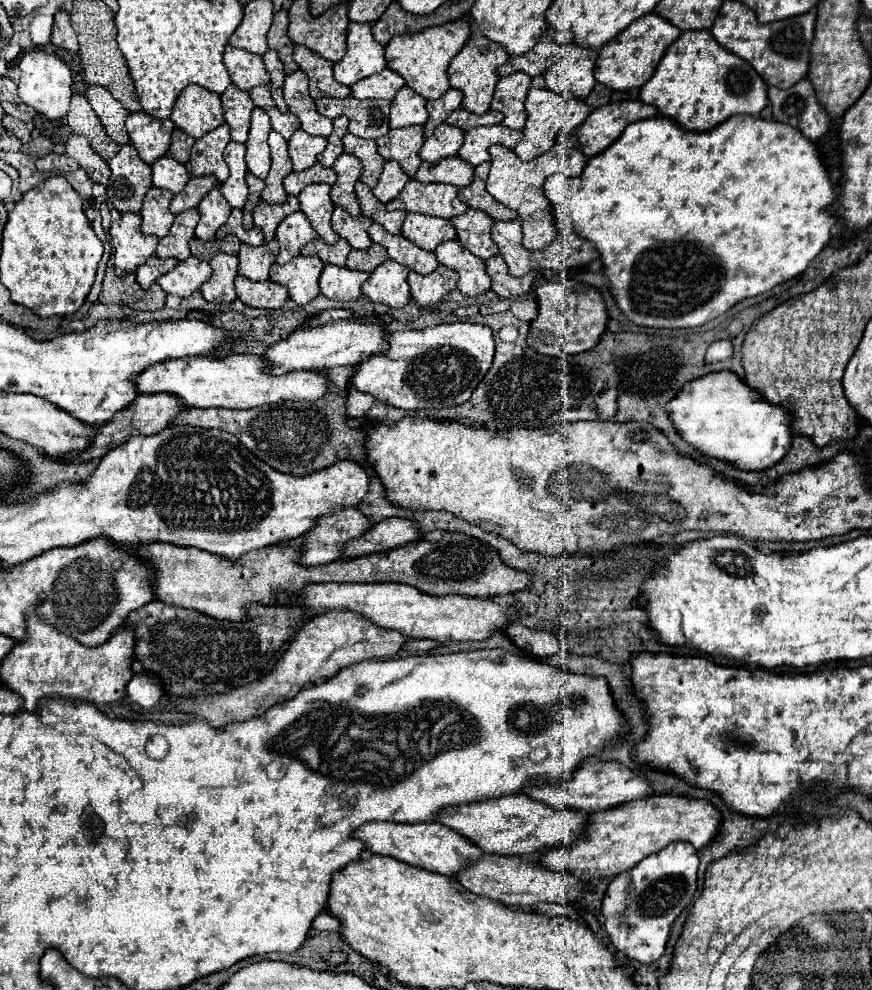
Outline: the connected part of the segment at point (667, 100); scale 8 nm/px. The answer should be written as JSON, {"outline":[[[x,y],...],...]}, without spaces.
{"outline":[[[683,31],[673,45],[665,51],[663,59],[659,61],[653,77],[641,87],[639,91],[641,101],[651,103],[659,109],[661,115],[677,121],[687,131],[707,131],[715,125],[723,123],[731,115],[759,115],[759,111],[767,105],[767,85],[761,81],[757,71],[735,53],[729,53],[721,47],[711,31]]]}

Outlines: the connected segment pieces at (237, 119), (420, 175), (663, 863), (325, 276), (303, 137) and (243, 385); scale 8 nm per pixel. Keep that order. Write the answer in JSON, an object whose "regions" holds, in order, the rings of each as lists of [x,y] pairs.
{"regions":[[[[229,85],[227,91],[221,95],[221,101],[225,111],[225,123],[231,127],[231,139],[237,143],[245,143],[251,125],[251,111],[255,109],[253,99],[247,91],[241,91],[237,85]]],[[[453,155],[445,157],[437,163],[421,163],[415,179],[421,183],[449,183],[457,187],[467,187],[473,181],[473,165],[465,163],[465,159]]],[[[679,841],[645,857],[629,871],[619,873],[611,881],[601,907],[605,929],[613,947],[627,959],[635,959],[639,963],[657,961],[665,951],[675,919],[695,897],[697,867],[699,857],[693,845]]],[[[325,265],[319,279],[321,293],[335,301],[359,299],[363,295],[361,285],[367,277],[369,273],[363,273],[363,271],[351,271],[339,265]]],[[[297,129],[289,139],[289,153],[293,161],[293,171],[305,171],[317,163],[317,155],[325,149],[327,139],[311,135],[303,129]]],[[[233,353],[223,359],[193,357],[173,359],[147,369],[137,377],[139,393],[177,393],[187,407],[229,407],[229,409],[253,409],[271,403],[295,401],[315,403],[329,391],[331,377],[327,371],[291,371],[285,375],[269,375],[267,363],[261,355]]]]}

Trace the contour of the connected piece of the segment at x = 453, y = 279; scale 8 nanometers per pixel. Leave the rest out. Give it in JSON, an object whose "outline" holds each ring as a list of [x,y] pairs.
{"outline":[[[439,265],[429,275],[411,271],[407,283],[411,287],[411,297],[417,301],[417,305],[429,307],[439,303],[447,293],[451,293],[457,285],[457,279],[459,273],[455,269],[447,269],[445,265]]]}

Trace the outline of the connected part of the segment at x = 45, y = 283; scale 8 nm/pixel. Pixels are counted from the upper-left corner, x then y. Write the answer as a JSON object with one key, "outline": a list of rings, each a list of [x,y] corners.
{"outline":[[[53,175],[45,179],[43,183],[35,185],[31,191],[27,191],[9,213],[9,219],[3,231],[1,283],[9,289],[13,303],[25,305],[41,317],[71,315],[83,305],[93,285],[101,255],[103,255],[103,243],[93,233],[91,223],[87,221],[83,213],[81,197],[75,193],[75,189],[69,185],[69,181],[63,175]]]}

